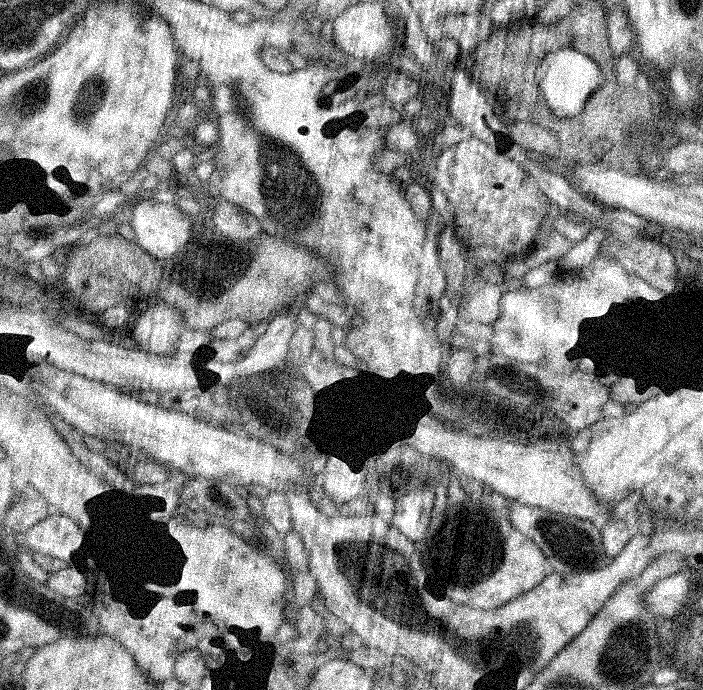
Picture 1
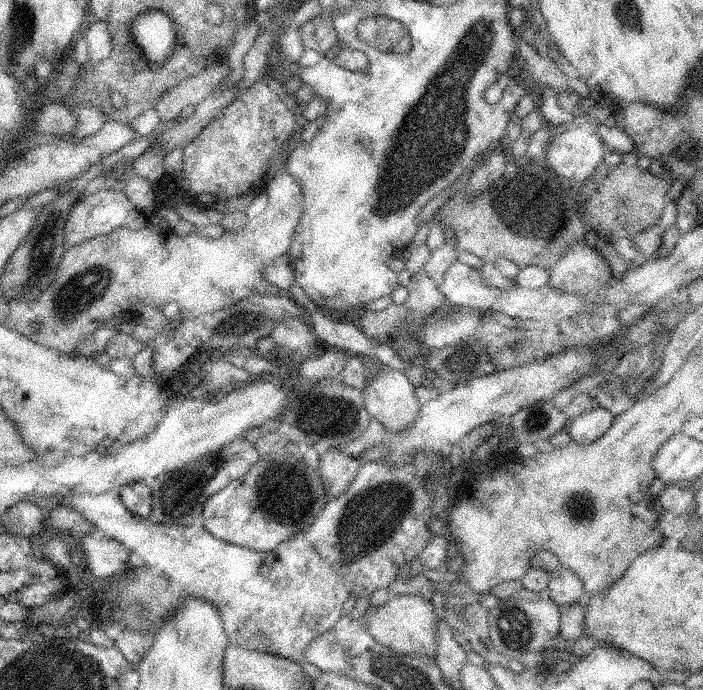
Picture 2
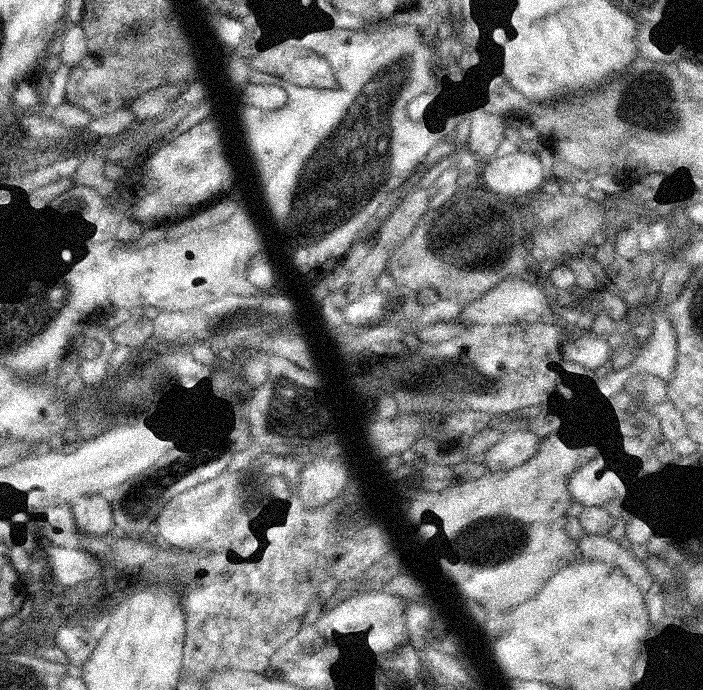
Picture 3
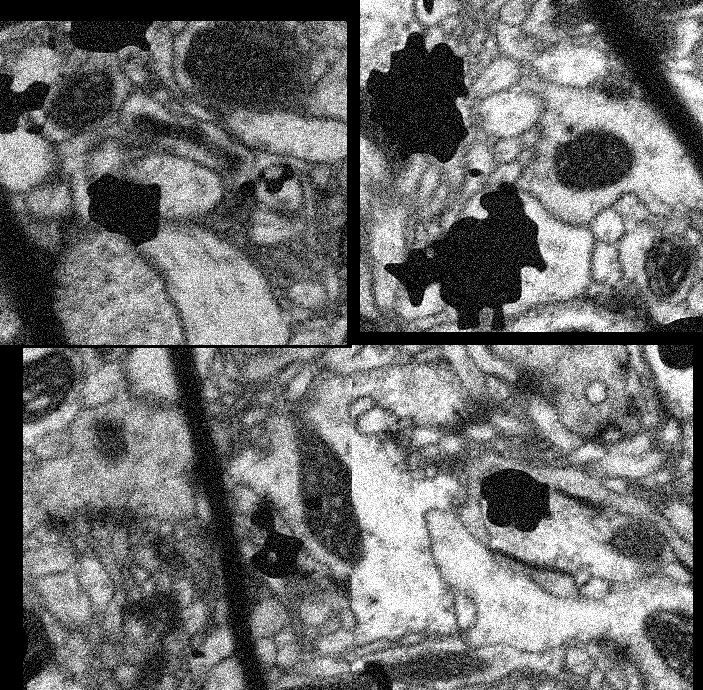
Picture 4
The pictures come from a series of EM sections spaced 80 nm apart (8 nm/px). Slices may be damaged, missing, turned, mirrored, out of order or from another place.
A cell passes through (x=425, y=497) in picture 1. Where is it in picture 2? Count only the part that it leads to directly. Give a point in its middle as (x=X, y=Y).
(x=337, y=471)

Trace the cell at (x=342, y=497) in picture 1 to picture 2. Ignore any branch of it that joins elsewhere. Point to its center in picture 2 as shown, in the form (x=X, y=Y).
(x=387, y=396)

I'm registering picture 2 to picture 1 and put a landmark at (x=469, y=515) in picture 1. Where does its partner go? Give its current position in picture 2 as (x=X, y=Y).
(x=280, y=462)

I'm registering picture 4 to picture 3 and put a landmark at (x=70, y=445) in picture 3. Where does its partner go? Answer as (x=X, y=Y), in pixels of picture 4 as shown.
(x=300, y=106)

